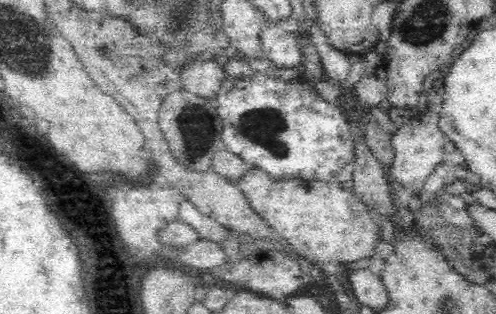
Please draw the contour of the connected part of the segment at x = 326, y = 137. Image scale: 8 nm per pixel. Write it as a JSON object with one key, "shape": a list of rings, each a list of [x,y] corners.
{"shape":[[[255,72],[255,77],[248,80],[224,78],[214,103],[222,125],[222,143],[249,168],[264,170],[276,181],[303,179],[343,183],[352,179],[356,140],[351,125],[338,102],[324,101],[313,83],[298,80],[286,84],[268,77],[265,72]]]}

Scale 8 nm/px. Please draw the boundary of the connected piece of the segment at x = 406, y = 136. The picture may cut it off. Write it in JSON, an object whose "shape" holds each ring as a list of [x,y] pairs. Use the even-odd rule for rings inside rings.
{"shape":[[[431,88],[428,91],[428,102],[431,102],[431,116],[413,118],[407,125],[399,127],[393,136],[393,148],[395,151],[394,162],[390,166],[390,177],[400,183],[402,190],[421,196],[424,186],[435,168],[444,161],[443,145],[446,143],[444,134],[438,129],[437,119],[444,100],[445,89],[441,91]]]}

